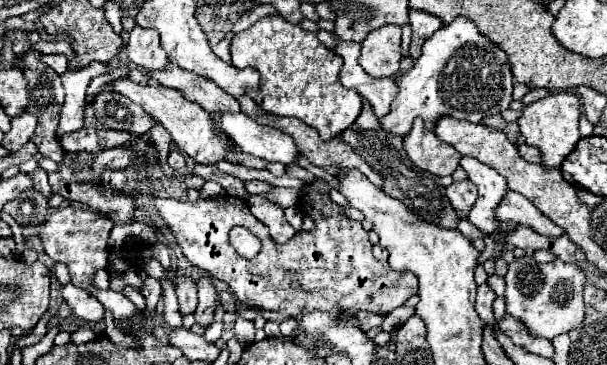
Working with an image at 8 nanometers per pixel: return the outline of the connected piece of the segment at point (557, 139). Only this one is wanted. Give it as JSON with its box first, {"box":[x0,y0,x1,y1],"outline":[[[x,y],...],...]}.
{"box":[518,91,582,169],"outline":[[[560,91],[560,93],[550,93],[548,97],[526,105],[522,109],[522,117],[518,119],[518,127],[526,143],[542,151],[544,155],[542,163],[548,169],[552,169],[560,167],[562,161],[574,151],[576,143],[582,139],[578,131],[578,119],[580,119],[580,99],[570,91]]]}

